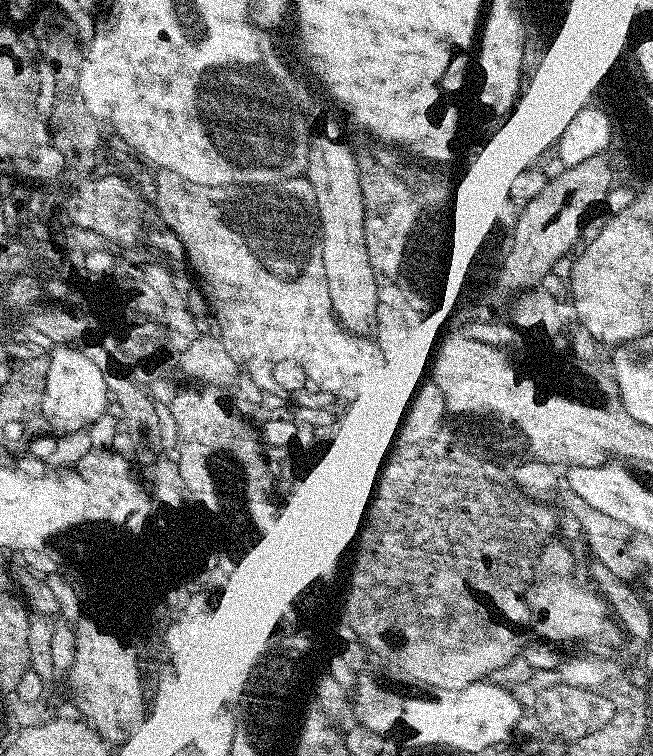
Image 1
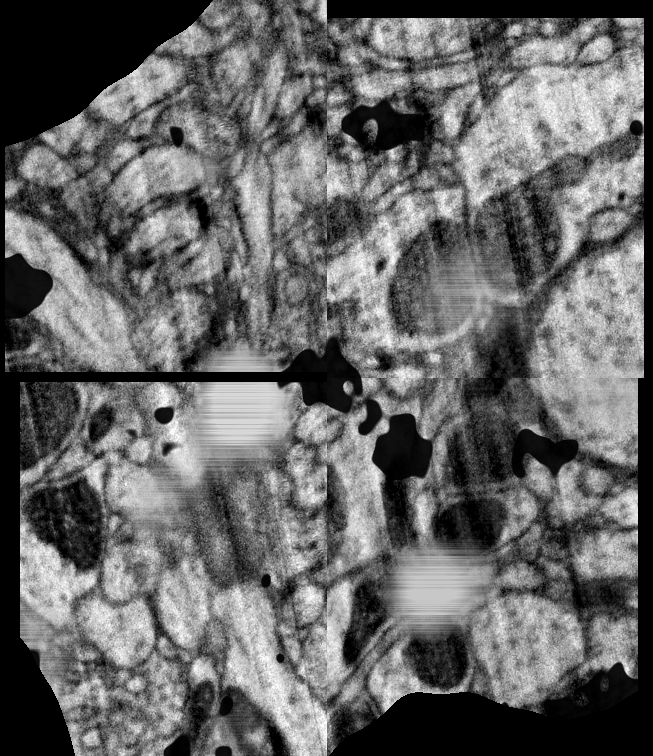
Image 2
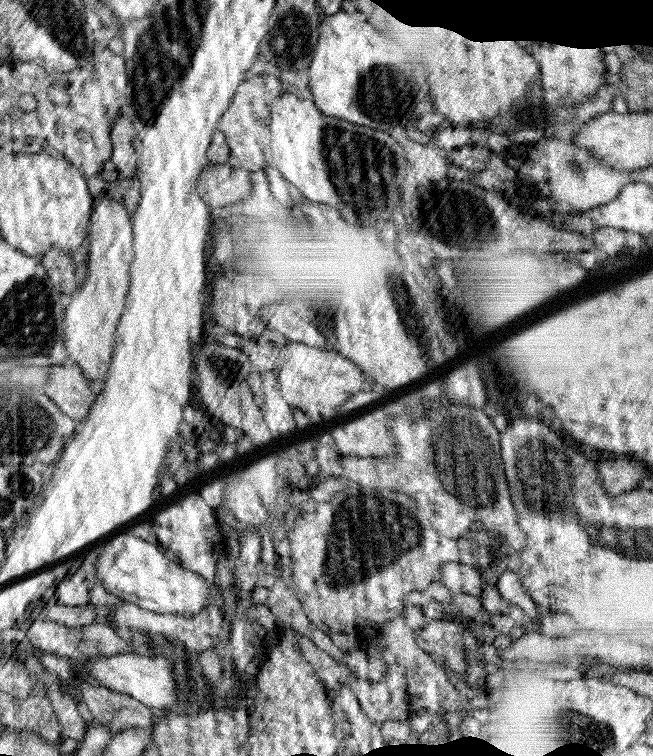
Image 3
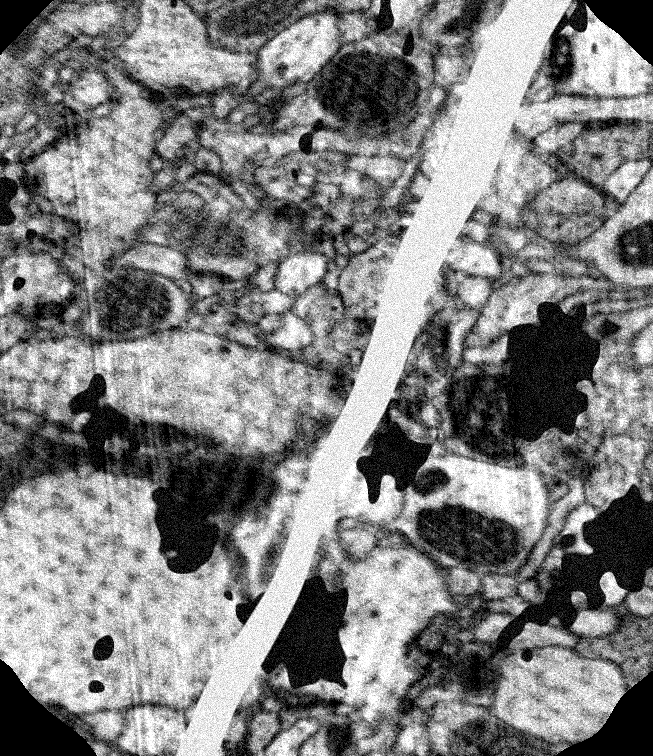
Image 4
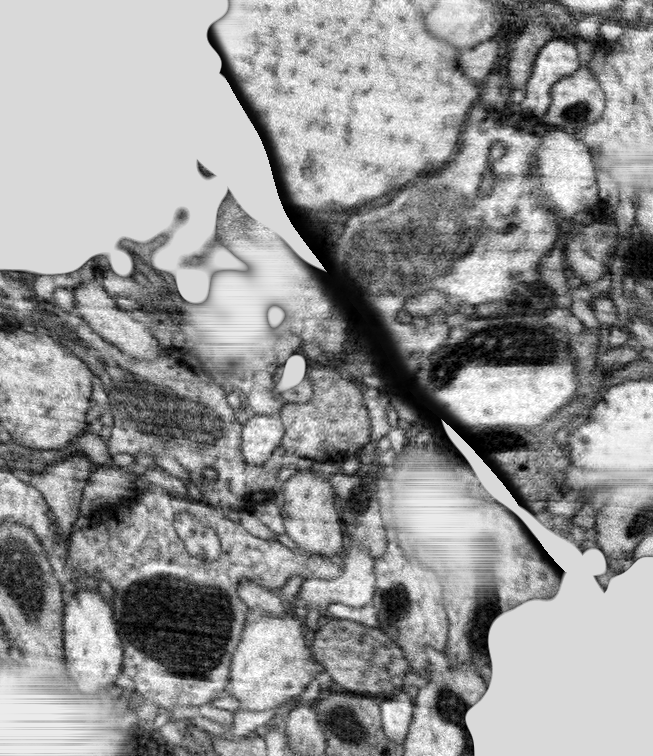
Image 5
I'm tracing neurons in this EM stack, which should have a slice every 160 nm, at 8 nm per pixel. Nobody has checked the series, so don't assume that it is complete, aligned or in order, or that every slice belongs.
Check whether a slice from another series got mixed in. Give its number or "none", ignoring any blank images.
none

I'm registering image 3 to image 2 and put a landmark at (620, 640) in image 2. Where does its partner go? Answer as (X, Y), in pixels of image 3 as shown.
(574, 64)

